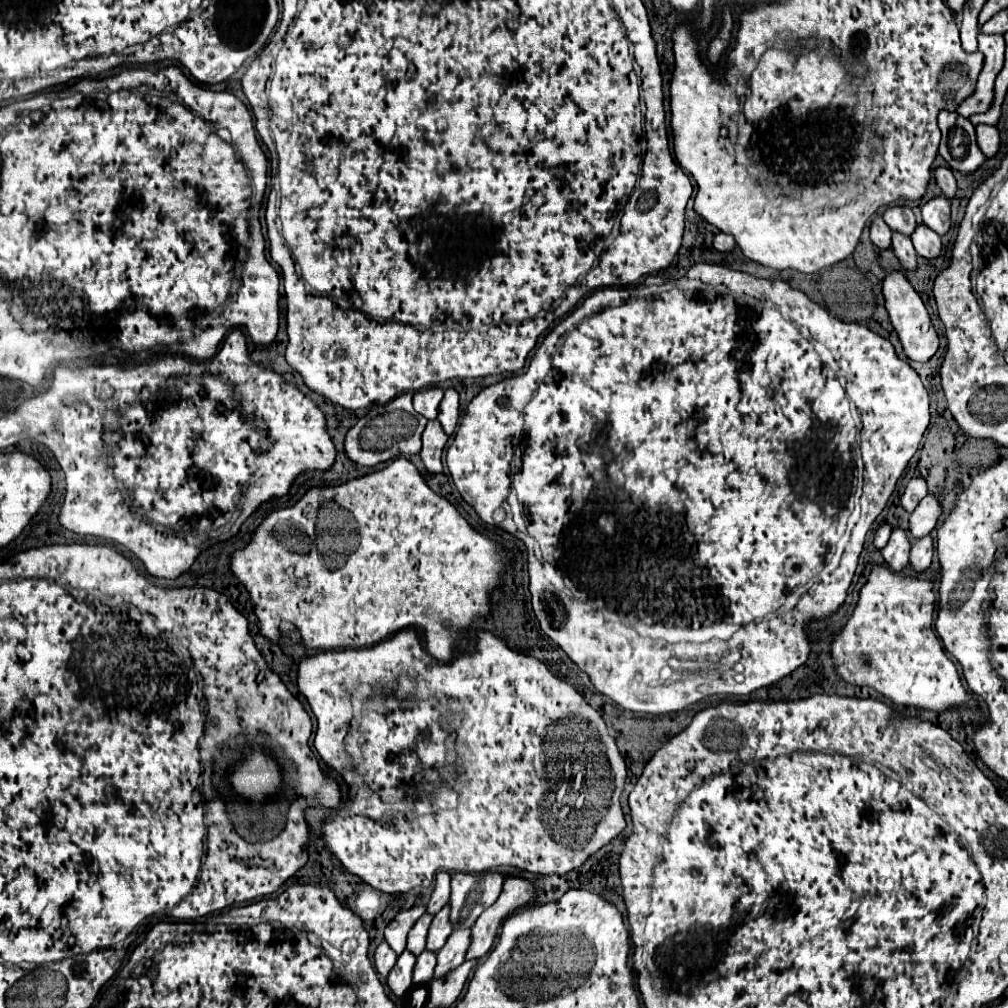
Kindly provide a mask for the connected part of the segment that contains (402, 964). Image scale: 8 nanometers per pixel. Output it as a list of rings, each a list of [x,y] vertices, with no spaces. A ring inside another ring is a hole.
[[[405,951],[397,959],[393,971],[387,977],[387,985],[389,985],[389,989],[395,997],[403,997],[411,989],[411,985],[413,985],[413,981],[411,981],[413,967],[415,967],[415,957],[409,955],[409,951]]]

